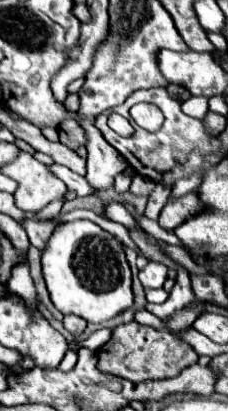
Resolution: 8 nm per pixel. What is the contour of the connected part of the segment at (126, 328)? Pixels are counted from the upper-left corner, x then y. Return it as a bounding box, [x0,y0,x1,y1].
[97,302,205,382]

